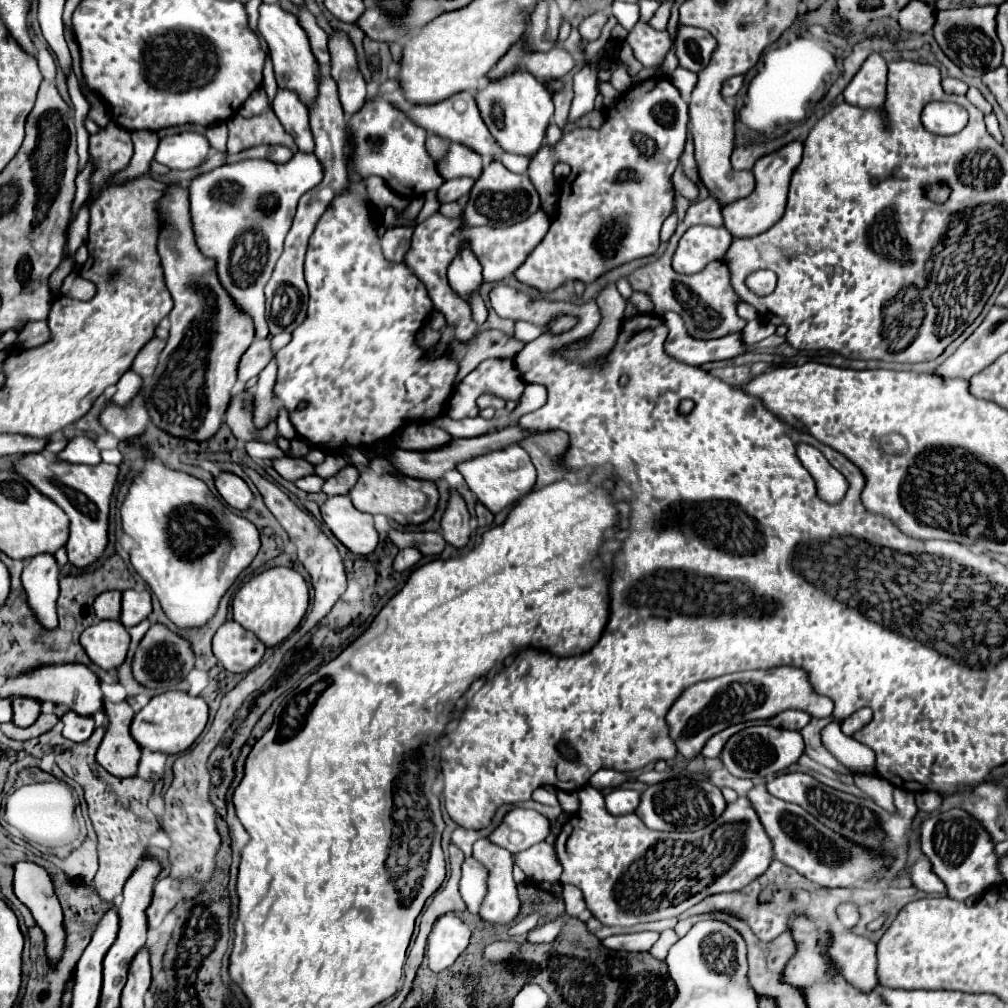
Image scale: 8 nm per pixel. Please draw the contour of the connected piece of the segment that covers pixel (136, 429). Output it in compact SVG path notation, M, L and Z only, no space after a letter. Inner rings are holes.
M143 394L135 396L135 400L131 400L127 406L117 406L107 400L105 408L99 414L99 424L117 440L129 440L143 434L147 422L149 414L143 404Z

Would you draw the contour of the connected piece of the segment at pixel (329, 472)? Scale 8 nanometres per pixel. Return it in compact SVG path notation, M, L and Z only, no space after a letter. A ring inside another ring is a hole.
M327 454L325 460L315 468L315 474L321 478L331 478L333 474L337 474L347 462L339 456L339 454Z

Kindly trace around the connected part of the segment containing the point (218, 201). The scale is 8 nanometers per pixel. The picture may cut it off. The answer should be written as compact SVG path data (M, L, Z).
M295 152L289 162L241 160L199 174L189 184L191 216L201 252L217 260L221 284L233 300L253 316L257 338L267 338L265 284L271 278L283 240L291 228L299 198L323 180L323 164L313 152Z

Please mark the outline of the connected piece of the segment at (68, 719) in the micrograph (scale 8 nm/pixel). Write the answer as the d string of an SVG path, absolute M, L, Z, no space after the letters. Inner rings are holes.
M71 710L63 714L61 722L63 722L63 736L73 742L85 742L93 734L93 728L95 728L93 716L79 716Z

